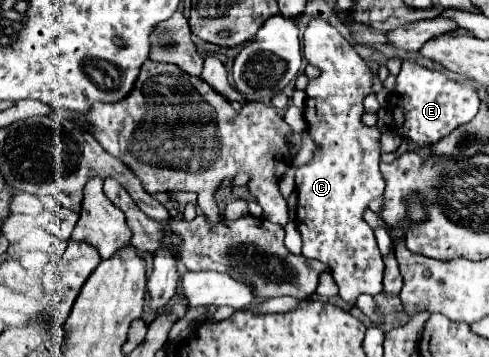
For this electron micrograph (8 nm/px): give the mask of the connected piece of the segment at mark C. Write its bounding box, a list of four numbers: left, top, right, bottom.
[295,20,385,304]

